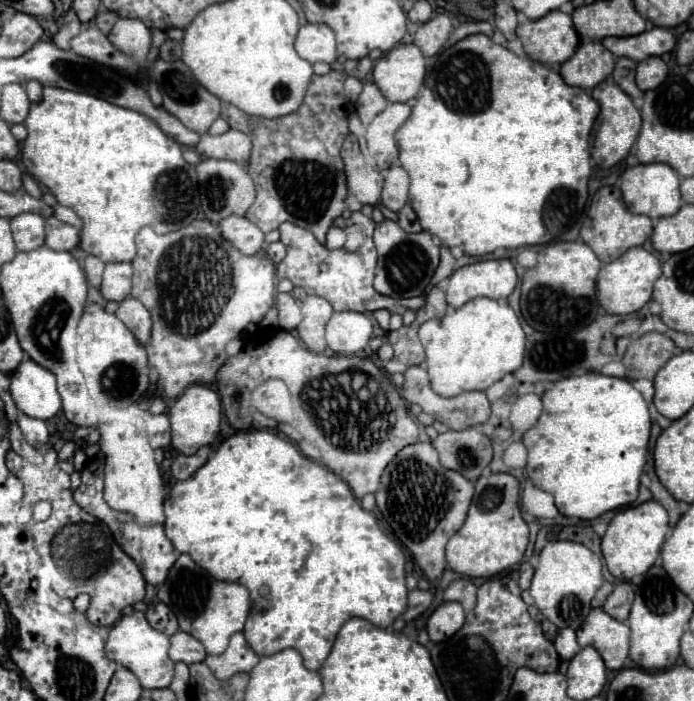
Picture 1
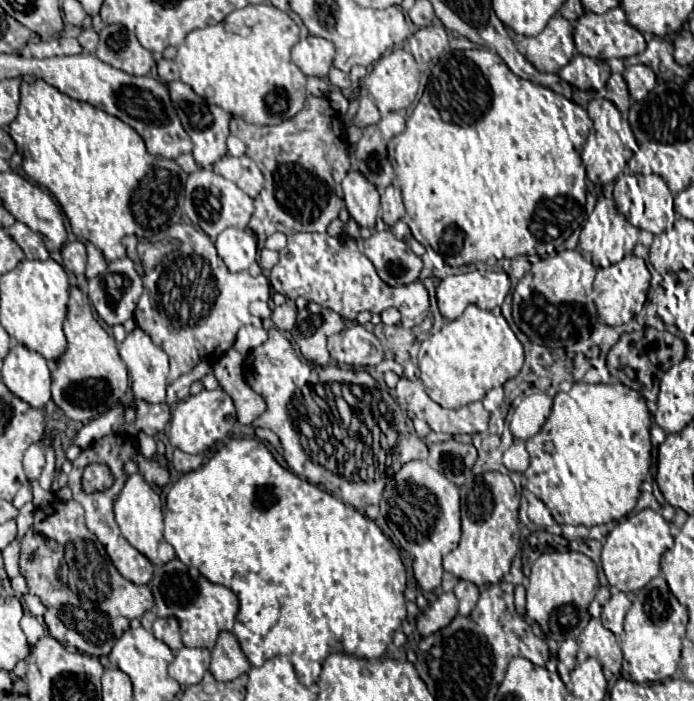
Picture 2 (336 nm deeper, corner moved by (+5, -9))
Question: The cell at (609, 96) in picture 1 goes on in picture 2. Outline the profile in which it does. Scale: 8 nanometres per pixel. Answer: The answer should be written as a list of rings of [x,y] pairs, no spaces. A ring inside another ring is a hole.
[[[593,99],[588,104],[587,111],[592,121],[595,121],[595,127],[586,139],[585,147],[581,151],[581,159],[585,163],[586,175],[593,183],[611,183],[611,181],[615,181],[617,175],[625,169],[625,165],[628,165],[629,171],[633,174],[649,175],[653,173],[651,159],[644,156],[640,151],[639,143],[635,139],[629,122],[623,118],[611,101]]]

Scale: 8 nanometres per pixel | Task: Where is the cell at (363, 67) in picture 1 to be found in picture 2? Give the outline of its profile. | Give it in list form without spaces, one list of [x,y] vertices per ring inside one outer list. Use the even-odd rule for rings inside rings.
[[[333,67],[331,73],[329,73],[329,81],[331,81],[331,85],[335,85],[335,87],[339,87],[339,89],[345,89],[345,87],[351,85],[349,75],[343,73],[343,71],[339,71],[339,69],[335,69],[335,67]]]

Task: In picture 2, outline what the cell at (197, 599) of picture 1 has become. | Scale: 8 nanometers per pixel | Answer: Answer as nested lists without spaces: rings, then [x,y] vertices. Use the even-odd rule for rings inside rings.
[[[177,557],[155,569],[151,593],[155,597],[157,617],[175,617],[179,621],[185,647],[213,649],[221,631],[233,631],[235,615],[239,611],[237,595],[223,585],[207,581],[195,567],[183,565]]]

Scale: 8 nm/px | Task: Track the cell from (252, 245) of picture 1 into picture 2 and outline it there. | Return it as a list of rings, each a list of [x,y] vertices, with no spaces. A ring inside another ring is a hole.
[[[225,229],[215,239],[215,247],[233,273],[249,269],[249,265],[257,259],[257,241],[249,229]]]

